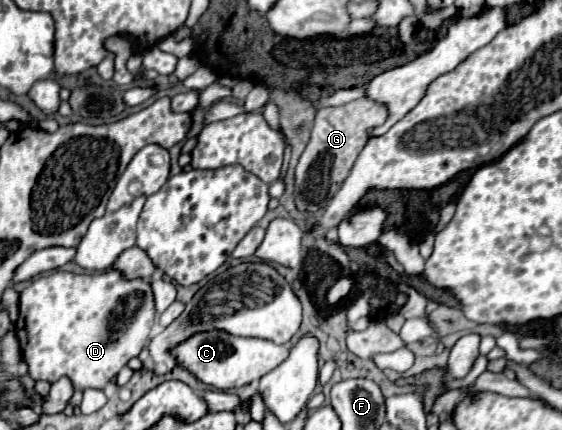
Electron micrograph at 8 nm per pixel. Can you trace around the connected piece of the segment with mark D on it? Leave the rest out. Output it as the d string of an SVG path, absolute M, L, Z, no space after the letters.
M108 269L104 273L98 273L98 275L76 275L76 273L64 273L64 271L56 271L52 275L44 275L44 277L36 277L30 281L30 285L20 293L20 315L18 315L18 321L16 321L16 335L18 335L18 341L20 341L20 347L22 347L22 357L24 361L28 363L28 373L32 375L34 381L48 381L48 383L54 383L58 381L60 377L68 377L74 385L74 389L86 389L86 387L94 387L94 389L104 389L110 381L110 377L118 375L118 371L132 359L132 357L138 357L138 353L142 351L142 347L148 343L148 335L152 331L152 325L154 325L154 319L156 319L156 309L154 309L154 293L150 289L150 283L144 281L144 279L124 279L122 273L118 273L116 269Z

